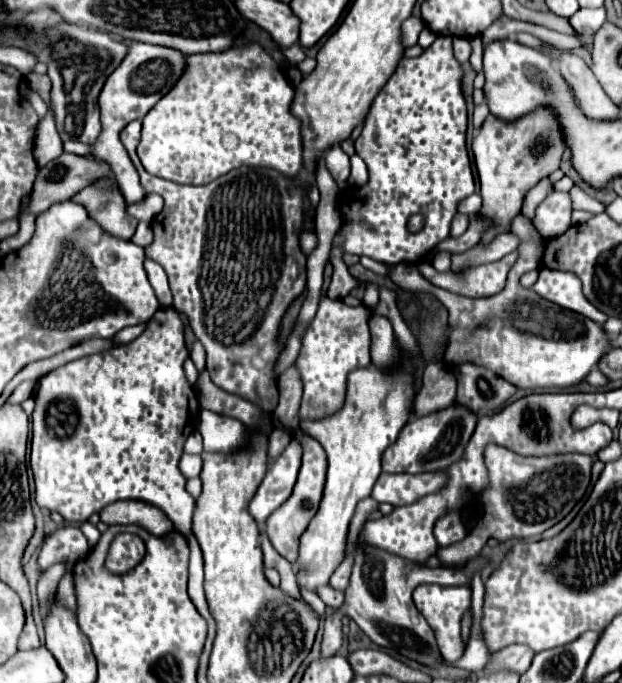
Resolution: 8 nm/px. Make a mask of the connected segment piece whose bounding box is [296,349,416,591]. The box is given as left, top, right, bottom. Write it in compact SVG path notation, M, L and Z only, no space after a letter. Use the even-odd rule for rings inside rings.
M400 349L400 361L390 371L380 371L374 363L350 371L344 405L332 417L300 421L300 429L314 437L328 455L328 479L320 509L306 527L306 533L300 537L300 557L296 561L296 565L302 567L298 571L300 587L316 591L318 585L326 585L330 581L330 575L342 563L354 509L360 499L372 493L382 471L382 453L396 441L402 425L408 421L414 407L414 395L414 363L410 353Z

